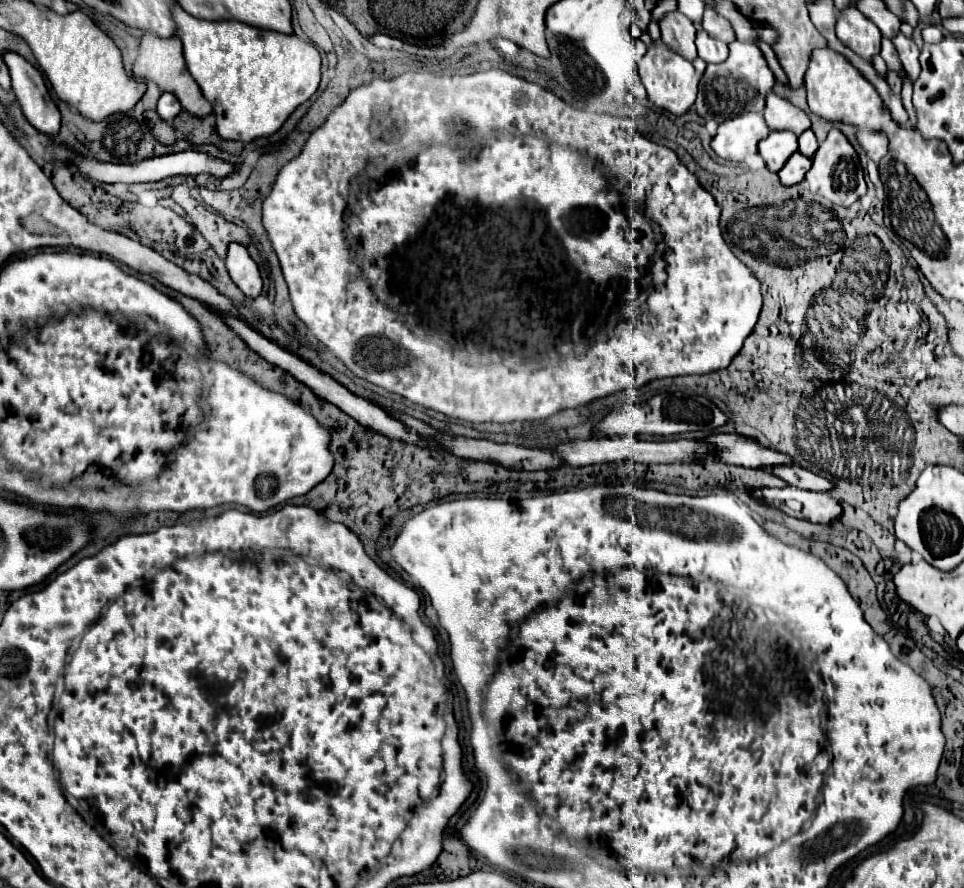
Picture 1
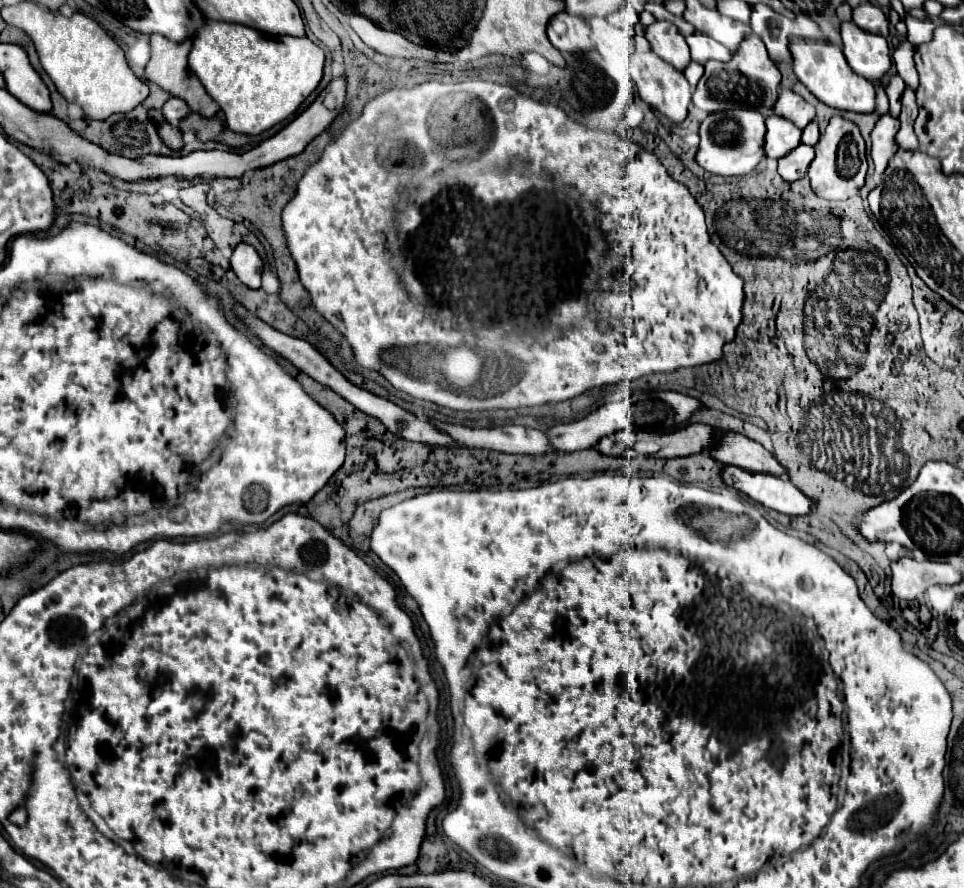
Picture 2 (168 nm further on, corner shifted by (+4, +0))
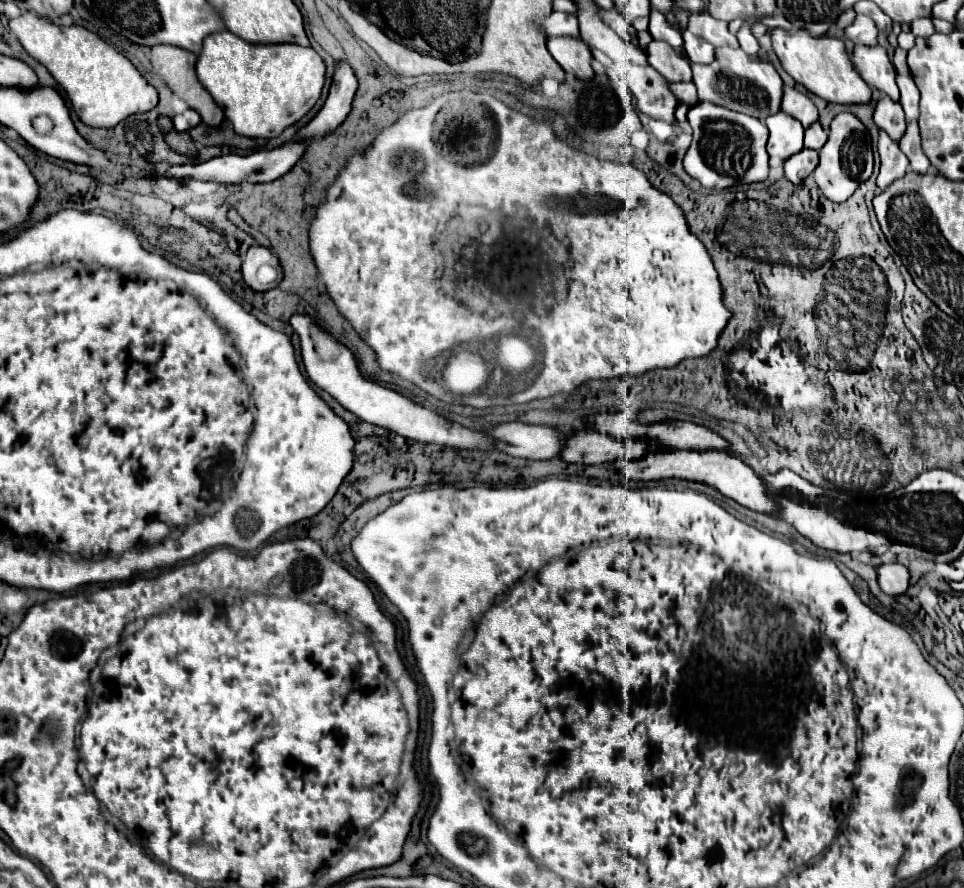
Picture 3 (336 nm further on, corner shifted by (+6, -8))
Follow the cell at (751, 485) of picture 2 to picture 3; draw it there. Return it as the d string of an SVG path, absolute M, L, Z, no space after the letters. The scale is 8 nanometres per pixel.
M708 449L708 451L650 451L646 457L640 459L618 459L614 463L608 463L612 469L622 473L624 477L632 481L658 481L658 479L688 479L688 481L700 481L716 491L732 497L744 507L750 507L760 513L774 513L778 505L768 499L768 491L764 481L756 471L752 471L742 459L728 451Z

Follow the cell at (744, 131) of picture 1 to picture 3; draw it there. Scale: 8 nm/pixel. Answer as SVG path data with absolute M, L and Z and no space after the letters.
M704 101L690 107L688 123L694 131L694 139L684 157L684 169L706 189L724 189L740 183L764 181L768 177L768 129L762 121Z

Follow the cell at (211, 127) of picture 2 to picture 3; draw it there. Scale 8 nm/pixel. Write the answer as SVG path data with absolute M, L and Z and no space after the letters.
M224 121L218 127L208 127L204 123L200 123L198 127L192 127L192 131L188 131L190 137L202 145L230 145L230 147L240 147L240 149L256 149L260 145L258 139L248 139L238 135L232 129L230 121Z

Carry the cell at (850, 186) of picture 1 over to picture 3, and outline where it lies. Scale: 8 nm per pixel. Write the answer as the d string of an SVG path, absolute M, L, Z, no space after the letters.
M838 113L830 125L830 137L826 145L820 149L820 163L814 169L814 179L818 187L830 201L842 203L858 189L862 181L866 181L872 175L872 167L874 167L874 153L868 129L856 115Z

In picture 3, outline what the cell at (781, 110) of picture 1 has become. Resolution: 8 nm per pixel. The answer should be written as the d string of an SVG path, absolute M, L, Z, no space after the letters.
M786 87L784 89L782 111L792 115L792 117L796 117L804 127L808 127L814 121L818 121L818 109L816 109L816 105L804 93L796 91L794 87Z

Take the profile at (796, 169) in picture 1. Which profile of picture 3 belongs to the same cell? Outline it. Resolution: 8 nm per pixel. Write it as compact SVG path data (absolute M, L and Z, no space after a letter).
M802 149L800 153L796 153L796 155L792 155L792 157L786 159L784 171L786 171L786 177L792 183L800 185L816 169L816 165L818 165L818 151L814 151L814 149Z

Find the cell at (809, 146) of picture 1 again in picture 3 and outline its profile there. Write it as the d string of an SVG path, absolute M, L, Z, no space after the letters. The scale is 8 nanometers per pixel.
M816 121L816 123L812 123L812 125L806 129L804 147L808 147L808 149L822 149L824 143L826 143L826 139L828 139L826 131L824 131L822 125Z

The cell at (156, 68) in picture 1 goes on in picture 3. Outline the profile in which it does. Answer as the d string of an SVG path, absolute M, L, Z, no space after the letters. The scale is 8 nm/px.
M156 45L156 47L152 47L152 57L150 57L152 69L154 69L156 73L160 73L160 75L168 81L170 89L172 89L180 99L184 99L194 111L198 111L198 113L202 115L202 121L204 121L206 125L218 127L218 125L222 123L222 119L224 119L224 111L216 105L216 101L212 99L212 95L210 95L210 93L204 89L204 85L198 81L196 69L194 69L196 59L198 59L198 57L196 57L194 53L190 53L190 51L186 51L186 49L180 49L180 47L174 47L174 45Z

